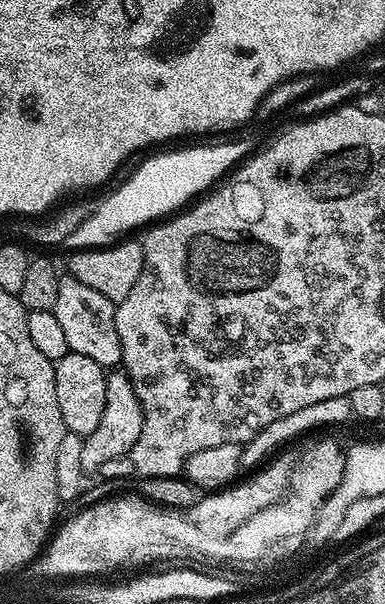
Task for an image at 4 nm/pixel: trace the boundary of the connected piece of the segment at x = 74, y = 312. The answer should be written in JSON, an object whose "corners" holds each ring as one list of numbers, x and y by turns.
{"corners":[[61,275,58,286,58,302,54,302,51,312,58,318,62,331,66,333,66,342,70,352,86,354,94,358,105,370,112,370,122,361,122,342,118,338,116,325,116,305,110,298,98,294,91,286,78,282,78,278]]}

